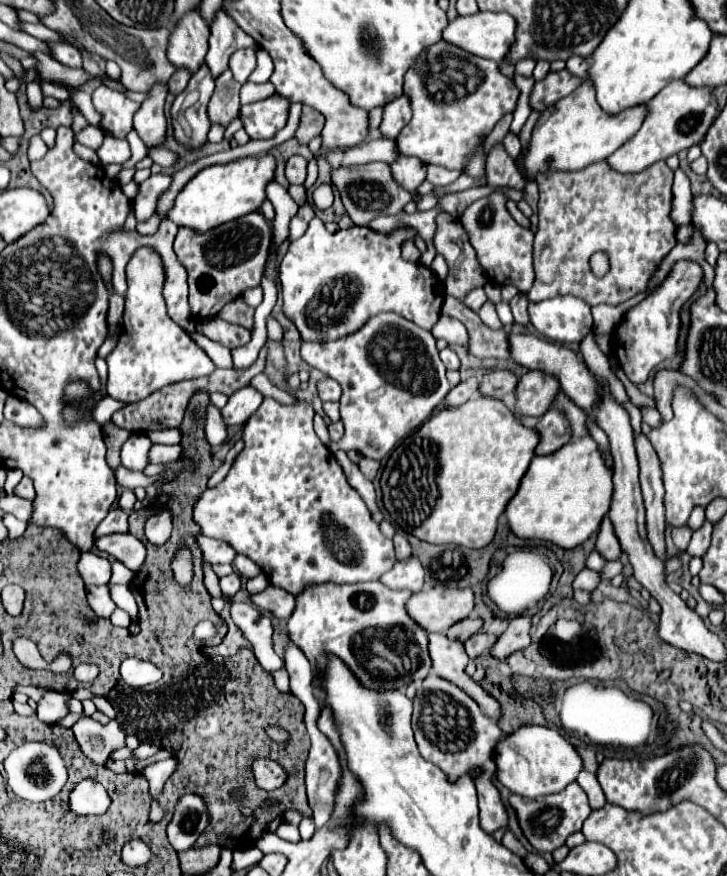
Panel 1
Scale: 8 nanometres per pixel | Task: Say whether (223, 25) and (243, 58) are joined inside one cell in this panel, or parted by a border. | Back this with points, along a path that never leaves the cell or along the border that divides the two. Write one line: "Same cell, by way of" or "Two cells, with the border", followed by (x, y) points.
Two cells, with the border (229, 70), (229, 60), (234, 51), (243, 48), (257, 48)

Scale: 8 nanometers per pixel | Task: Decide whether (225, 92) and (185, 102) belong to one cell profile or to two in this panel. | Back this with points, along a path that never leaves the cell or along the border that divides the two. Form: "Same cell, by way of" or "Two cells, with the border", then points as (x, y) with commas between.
Two cells, with the border (211, 124), (207, 114), (207, 108), (208, 103), (210, 102), (210, 99), (212, 98), (215, 89), (215, 80)

